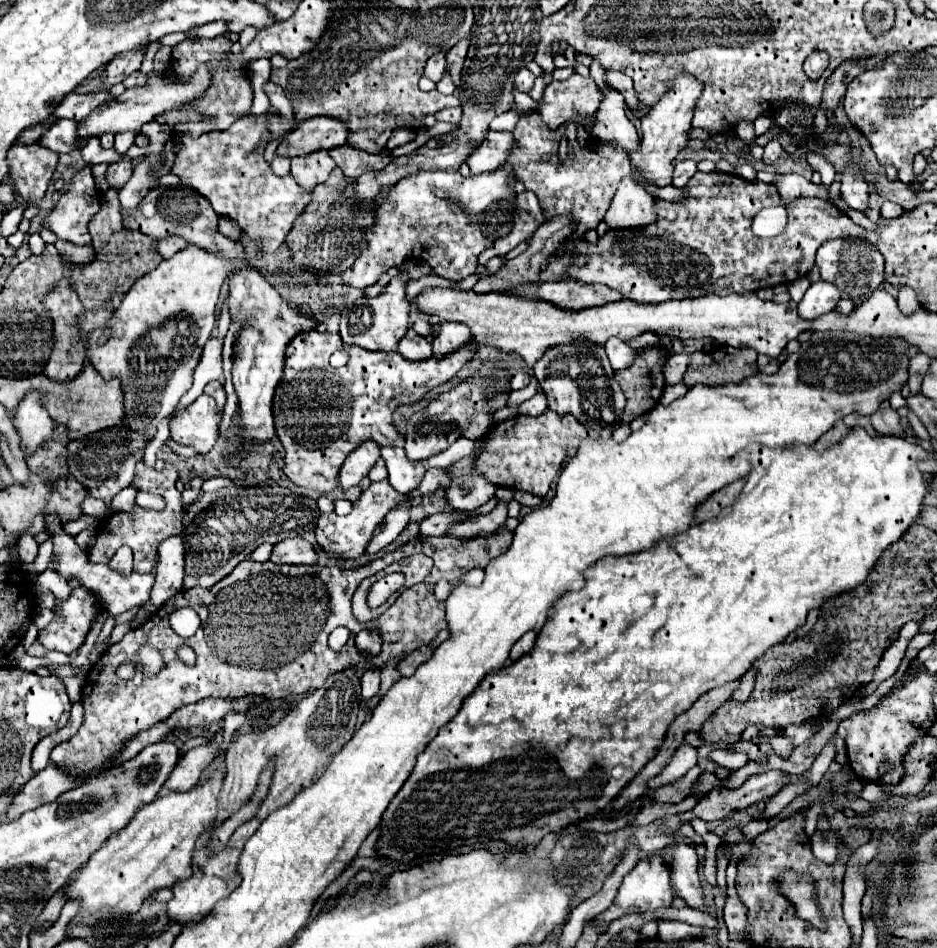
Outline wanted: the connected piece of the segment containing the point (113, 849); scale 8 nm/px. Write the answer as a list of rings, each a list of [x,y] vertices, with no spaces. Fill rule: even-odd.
[[[270,758],[266,768],[260,772],[252,798],[236,814],[232,814],[228,820],[220,824],[216,824],[216,814],[218,814],[216,800],[226,778],[224,768],[212,770],[206,776],[206,780],[192,786],[188,792],[170,790],[168,794],[158,796],[156,800],[140,806],[134,818],[122,830],[112,832],[108,840],[76,872],[76,878],[66,884],[66,892],[64,892],[66,900],[76,900],[80,904],[80,912],[88,912],[94,916],[110,910],[134,914],[152,892],[162,888],[172,888],[174,882],[192,876],[190,860],[196,842],[204,832],[210,832],[206,850],[212,854],[220,852],[226,846],[228,838],[232,836],[234,828],[254,818],[260,802],[264,800],[270,788],[272,776],[274,776],[274,758]]]

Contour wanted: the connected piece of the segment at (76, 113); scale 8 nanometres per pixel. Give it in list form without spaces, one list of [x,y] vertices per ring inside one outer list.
[[[108,90],[102,92],[92,92],[92,94],[76,94],[70,92],[68,96],[64,96],[64,100],[56,106],[56,118],[70,118],[76,122],[82,122],[86,116],[90,116],[90,112],[102,108],[104,104],[116,100]]]

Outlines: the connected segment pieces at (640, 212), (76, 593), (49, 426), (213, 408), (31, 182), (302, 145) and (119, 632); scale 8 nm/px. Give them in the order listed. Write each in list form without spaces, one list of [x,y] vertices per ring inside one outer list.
[[[624,176],[604,220],[608,222],[608,228],[634,228],[640,224],[650,224],[656,220],[654,198],[642,186],[638,186],[632,176]]]
[[[84,586],[70,592],[66,600],[54,606],[54,620],[38,630],[38,642],[46,650],[60,650],[64,654],[76,652],[90,632],[96,616],[104,610],[100,598]]]
[[[28,392],[20,400],[12,424],[20,436],[20,450],[24,452],[24,458],[40,450],[42,444],[52,438],[56,428],[56,422],[44,408],[44,396],[40,392]]]
[[[208,394],[198,396],[188,408],[174,412],[170,424],[170,436],[178,444],[192,446],[198,454],[206,454],[218,440],[222,412],[216,400]]]
[[[40,142],[30,146],[14,144],[6,156],[8,174],[16,194],[22,202],[38,202],[48,188],[48,182],[54,174],[58,154],[44,148]]]
[[[314,116],[302,120],[298,128],[292,130],[290,136],[278,144],[276,154],[292,158],[314,152],[316,148],[330,150],[334,146],[346,144],[346,138],[348,128],[342,120],[330,116]]]
[[[133,619],[114,627],[114,630],[110,636],[110,640],[108,640],[108,647],[112,644],[115,644],[116,642],[119,642],[124,637],[124,635],[132,629],[132,621]]]

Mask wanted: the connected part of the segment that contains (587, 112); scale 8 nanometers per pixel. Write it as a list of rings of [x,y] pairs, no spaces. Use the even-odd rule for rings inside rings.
[[[574,74],[562,82],[552,80],[546,86],[542,100],[538,102],[536,112],[550,130],[560,128],[560,124],[568,120],[578,120],[584,126],[586,116],[590,116],[590,124],[596,120],[596,108],[600,100],[602,92],[592,78]]]

